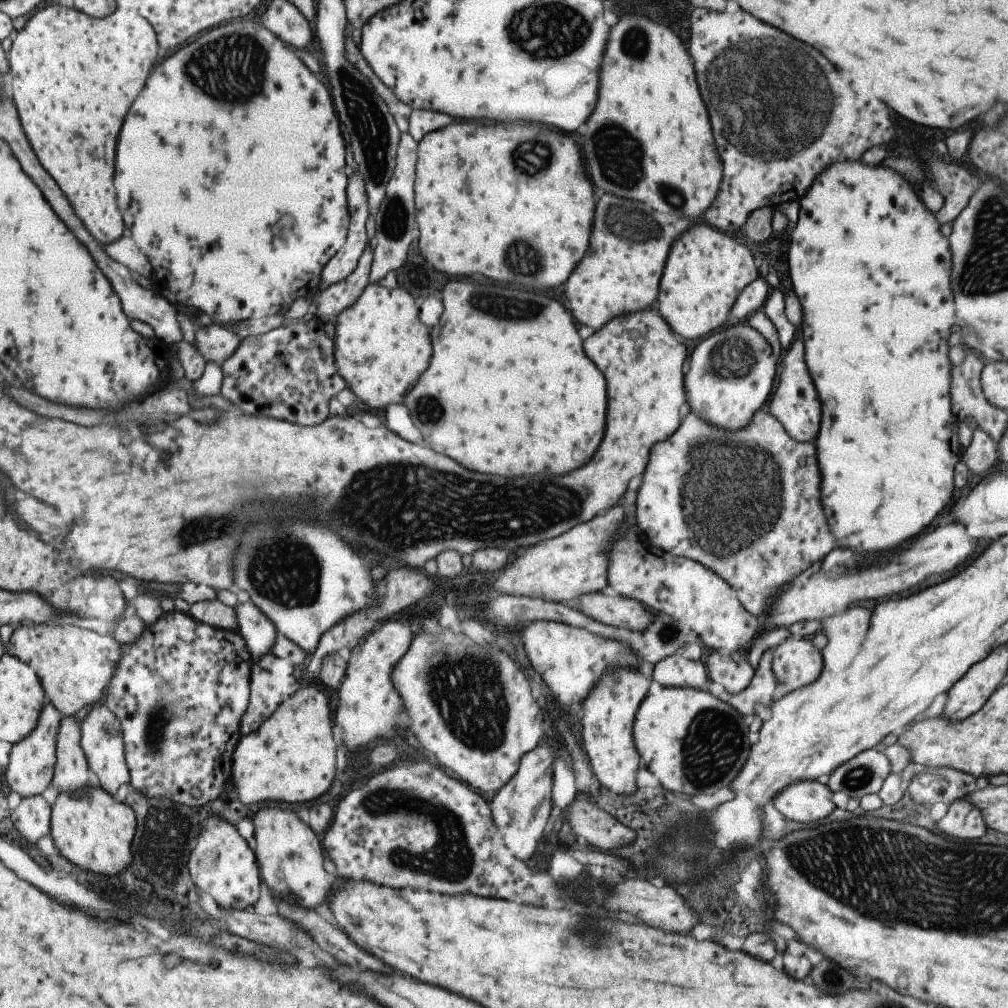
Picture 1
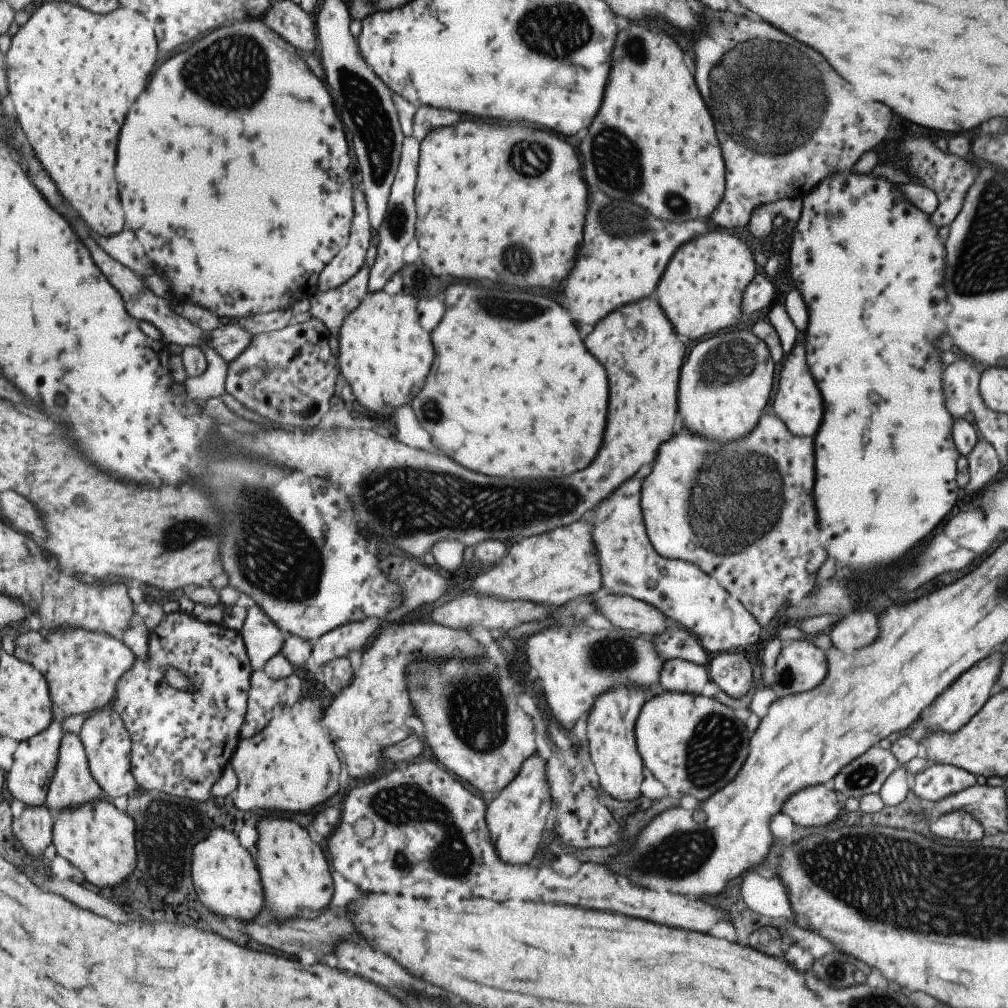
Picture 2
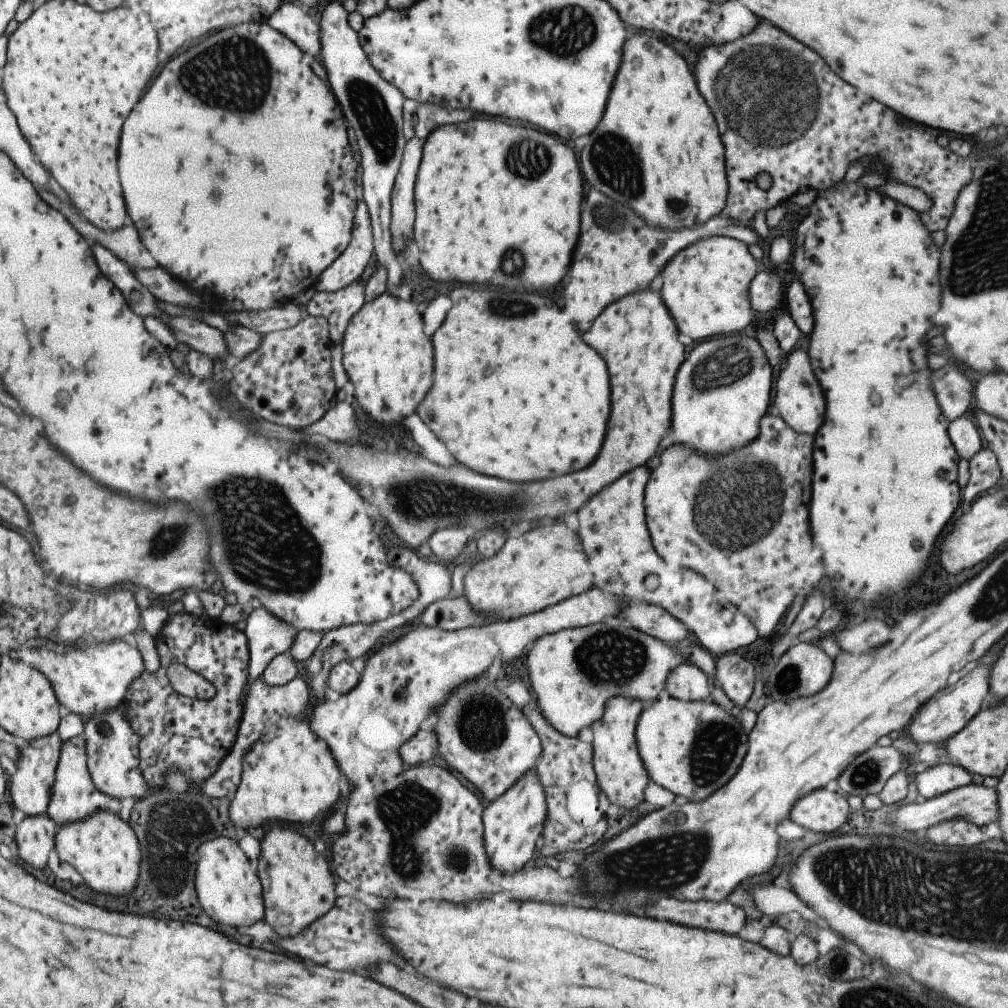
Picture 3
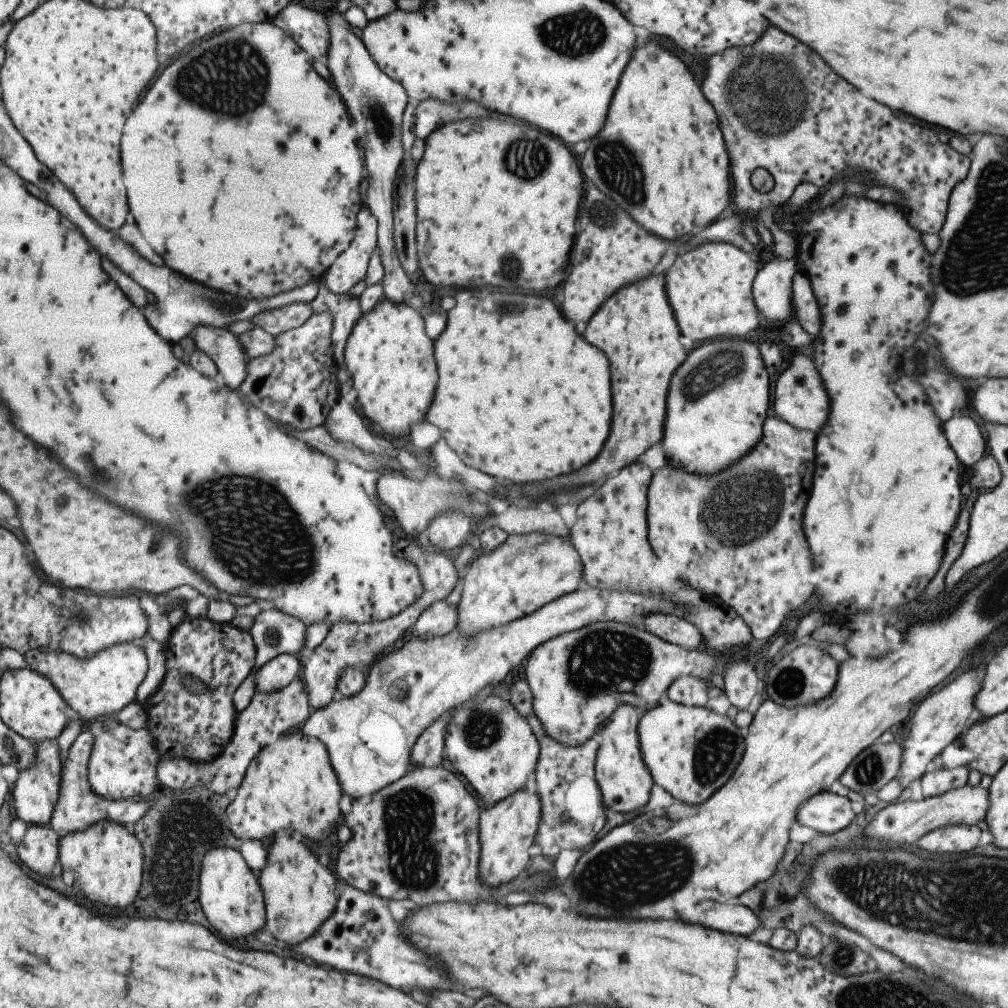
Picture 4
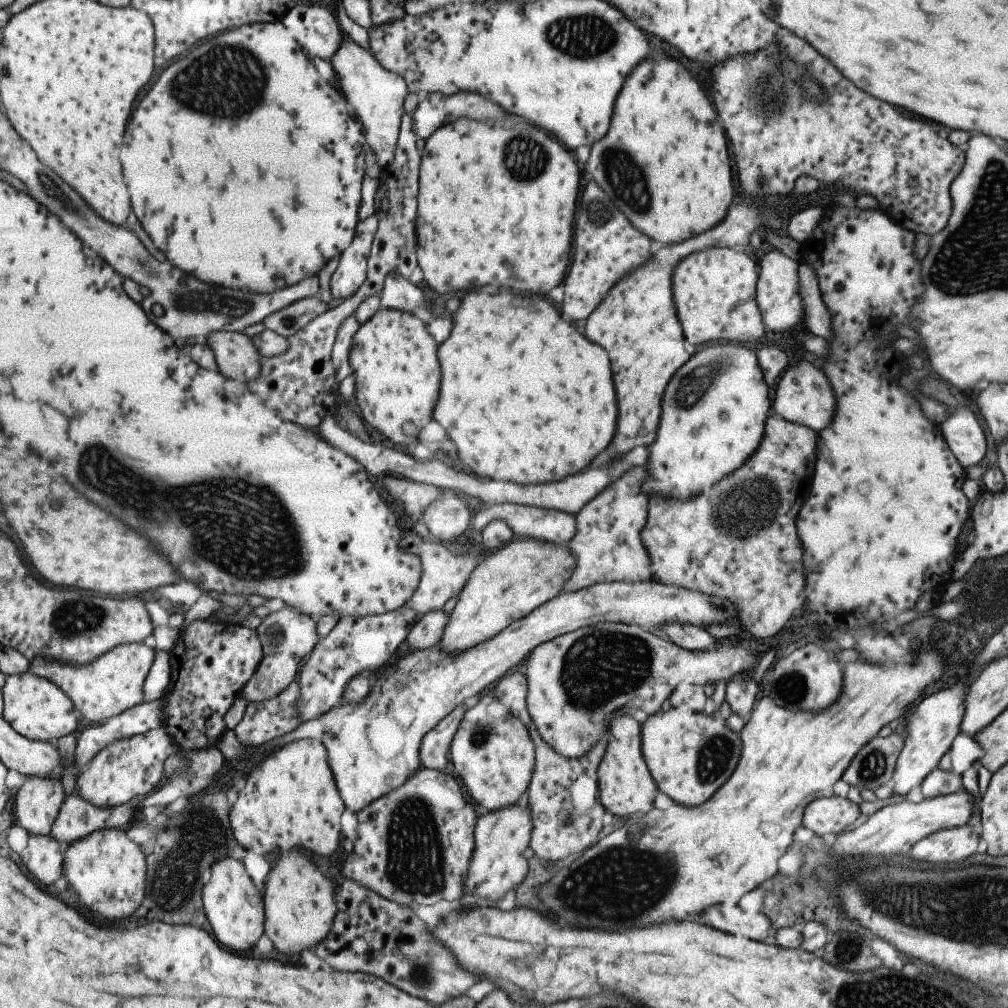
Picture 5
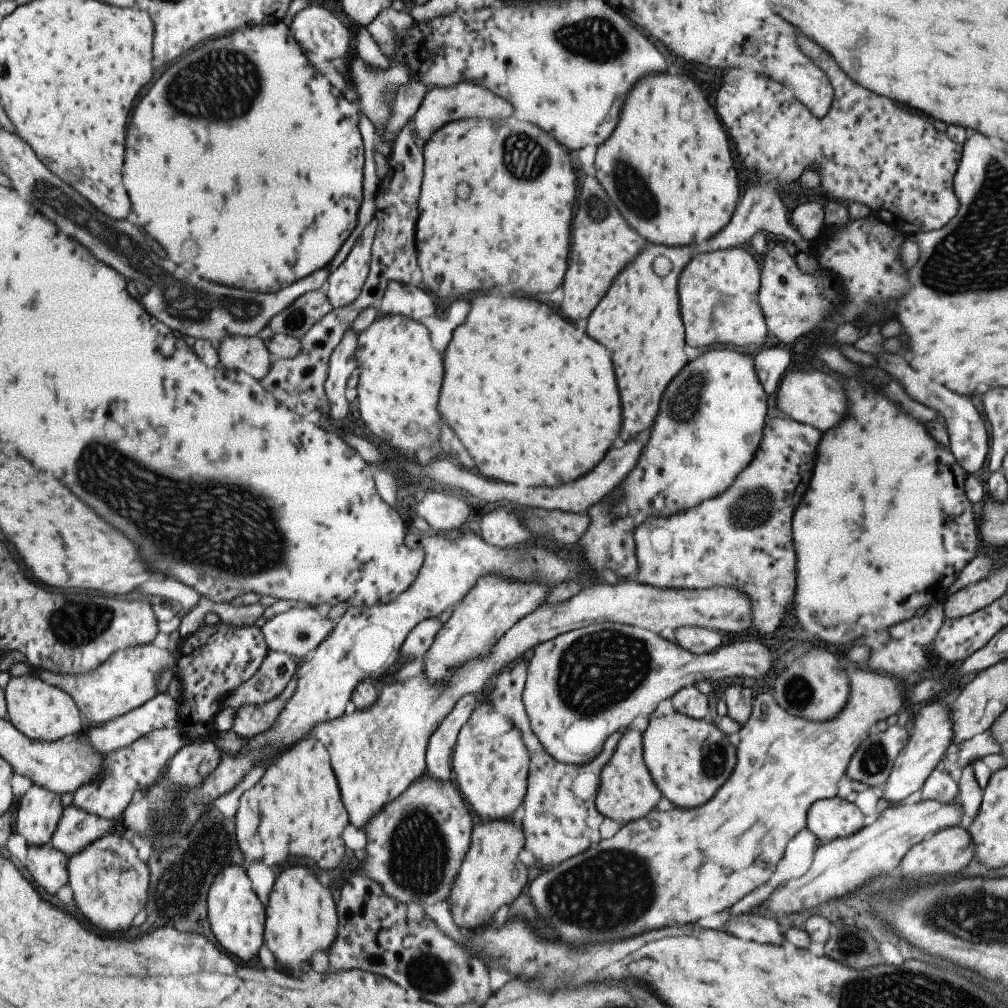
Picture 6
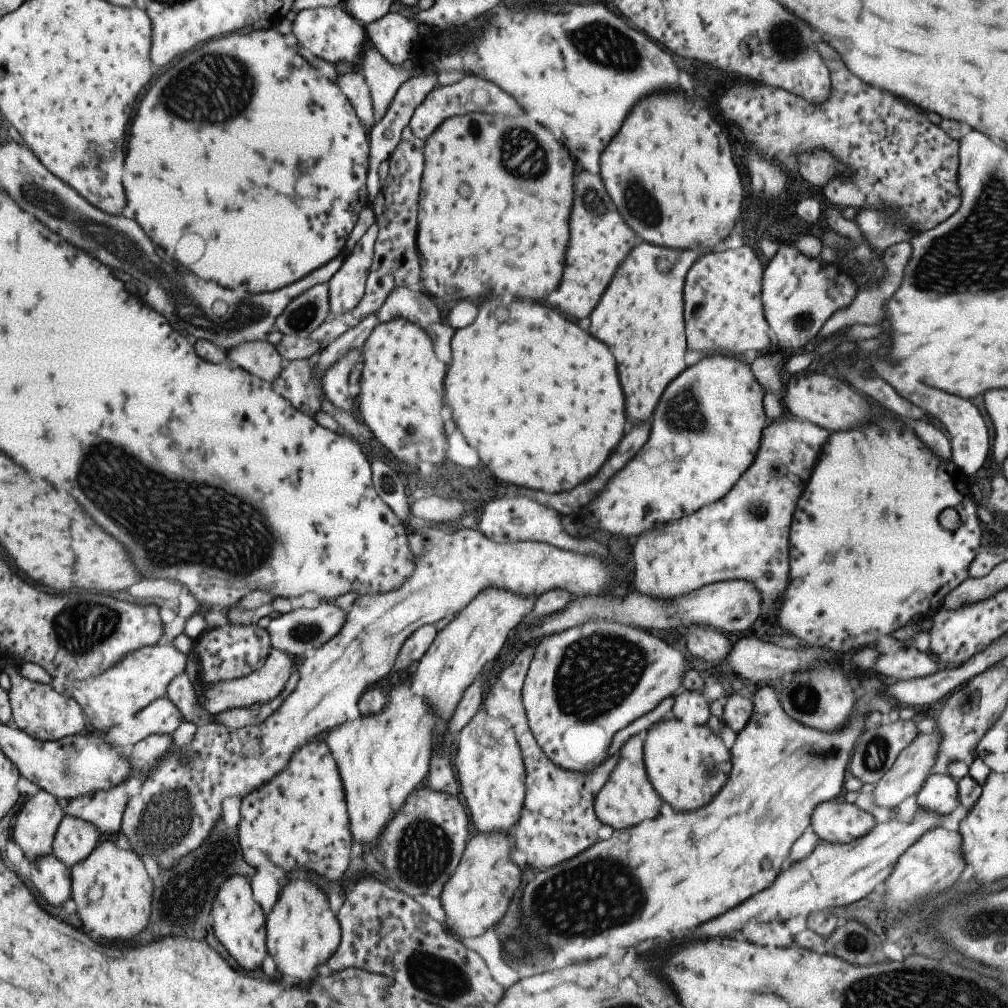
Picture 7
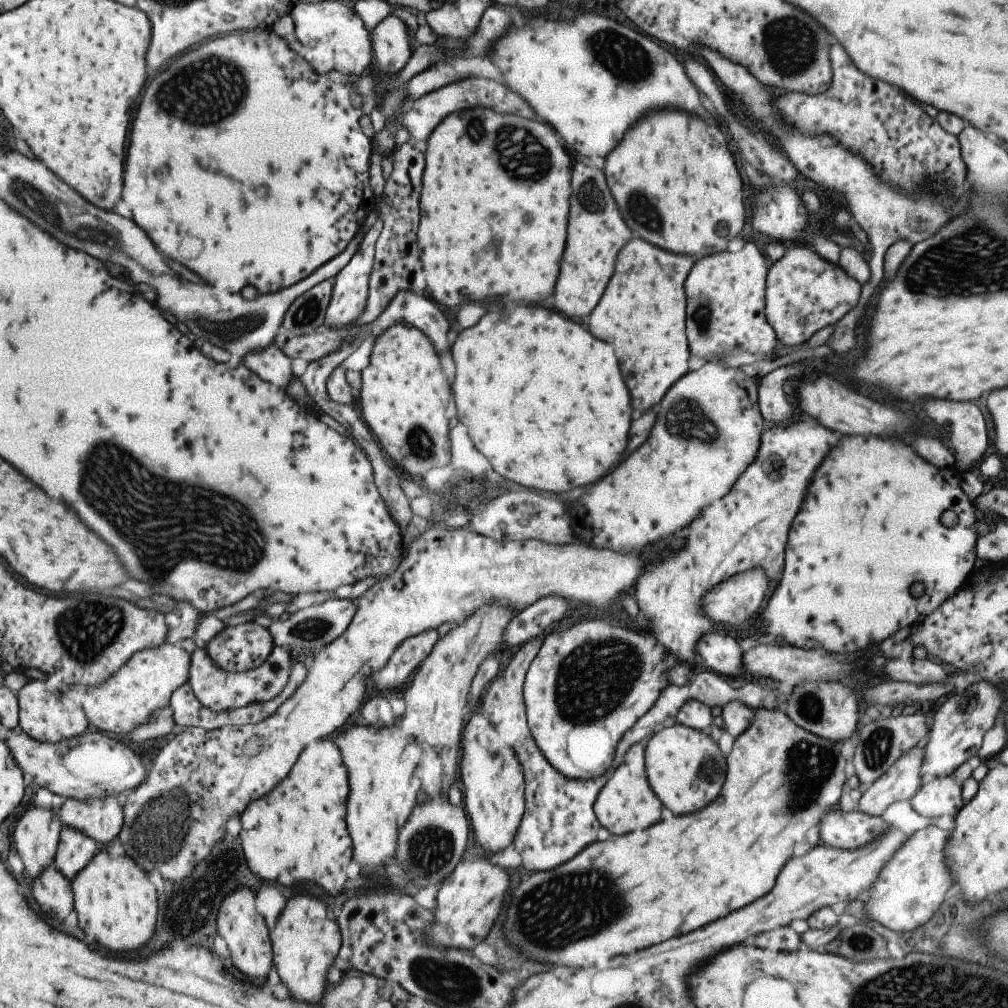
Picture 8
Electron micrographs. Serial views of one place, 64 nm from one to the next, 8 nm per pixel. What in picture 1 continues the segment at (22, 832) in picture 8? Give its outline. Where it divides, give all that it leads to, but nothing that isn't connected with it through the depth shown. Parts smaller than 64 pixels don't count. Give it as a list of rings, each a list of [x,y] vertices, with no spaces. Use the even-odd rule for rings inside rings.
[[[47,700],[40,708],[35,726],[21,739],[12,743],[8,765],[3,767],[3,778],[11,791],[21,797],[39,795],[52,782],[55,764],[56,730],[61,718],[60,712]]]

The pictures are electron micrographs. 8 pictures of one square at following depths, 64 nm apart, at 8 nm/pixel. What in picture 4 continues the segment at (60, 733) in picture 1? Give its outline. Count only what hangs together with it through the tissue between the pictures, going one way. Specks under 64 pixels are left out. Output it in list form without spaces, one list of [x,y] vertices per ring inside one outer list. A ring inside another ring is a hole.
[[[86,727],[77,735],[69,745],[64,761],[60,766],[59,792],[56,803],[52,808],[48,825],[59,836],[65,833],[80,831],[93,823],[112,820],[119,824],[133,824],[147,809],[145,800],[131,802],[127,800],[111,800],[97,796],[91,789],[87,778],[87,761],[92,745],[92,734]]]

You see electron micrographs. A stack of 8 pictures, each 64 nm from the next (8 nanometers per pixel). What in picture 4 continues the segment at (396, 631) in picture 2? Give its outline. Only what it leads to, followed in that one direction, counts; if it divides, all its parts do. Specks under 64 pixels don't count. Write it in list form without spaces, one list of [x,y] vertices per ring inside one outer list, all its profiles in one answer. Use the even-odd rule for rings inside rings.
[[[587,585],[544,604],[524,617],[470,635],[460,633],[457,629],[443,636],[425,638],[411,635],[402,646],[374,660],[374,663],[364,671],[364,683],[359,692],[338,701],[331,700],[324,707],[315,709],[301,724],[299,731],[303,735],[311,734],[323,742],[343,792],[347,792],[353,798],[369,798],[371,793],[376,793],[385,785],[395,782],[411,768],[409,762],[411,745],[433,718],[439,717],[443,712],[451,712],[468,697],[490,689],[495,683],[501,683],[507,672],[515,668],[543,641],[599,621],[629,624],[633,622],[635,626],[639,626],[641,612],[680,614],[680,609],[677,609],[670,599],[665,597],[665,600],[661,600],[662,595],[659,598],[655,596],[641,598],[641,594],[631,594],[629,591],[614,591]]]

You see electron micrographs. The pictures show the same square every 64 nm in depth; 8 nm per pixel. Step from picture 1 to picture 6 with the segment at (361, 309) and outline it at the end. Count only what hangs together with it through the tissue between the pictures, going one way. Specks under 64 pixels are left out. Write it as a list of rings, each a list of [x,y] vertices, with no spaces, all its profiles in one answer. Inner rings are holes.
[[[381,315],[364,328],[363,332],[359,332],[356,340],[358,346],[355,350],[355,361],[359,367],[357,414],[365,428],[373,436],[385,440],[391,451],[401,454],[410,461],[416,461],[417,452],[422,447],[431,446],[431,450],[437,452],[435,422],[439,420],[439,414],[435,410],[435,404],[437,404],[443,368],[441,368],[441,356],[431,346],[425,326],[403,315]]]

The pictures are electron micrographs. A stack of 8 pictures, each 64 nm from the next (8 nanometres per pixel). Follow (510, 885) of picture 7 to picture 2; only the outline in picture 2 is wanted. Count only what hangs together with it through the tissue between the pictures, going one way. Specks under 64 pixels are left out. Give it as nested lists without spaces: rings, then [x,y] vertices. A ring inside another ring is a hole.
[[[535,752],[522,762],[515,778],[486,806],[484,819],[500,862],[527,864],[533,858],[541,845],[549,810],[551,797],[546,781],[546,762]]]

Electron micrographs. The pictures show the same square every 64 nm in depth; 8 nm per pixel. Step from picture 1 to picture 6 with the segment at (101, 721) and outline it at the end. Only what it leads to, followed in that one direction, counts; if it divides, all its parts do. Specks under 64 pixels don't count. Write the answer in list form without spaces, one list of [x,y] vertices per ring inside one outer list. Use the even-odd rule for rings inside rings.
[[[173,727],[153,730],[153,732],[141,736],[139,740],[135,740],[125,748],[105,753],[101,776],[97,776],[95,780],[79,786],[72,794],[71,806],[79,808],[87,814],[120,823],[123,810],[132,800],[133,792],[135,790],[143,791],[145,788],[153,786],[155,780],[160,778],[165,768],[168,767],[173,754],[176,754],[177,750],[182,748],[178,729]]]

